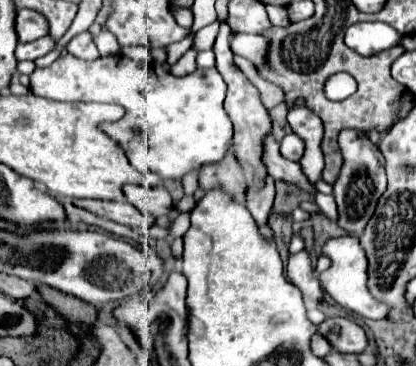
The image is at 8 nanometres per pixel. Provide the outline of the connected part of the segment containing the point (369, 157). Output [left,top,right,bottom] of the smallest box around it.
[333,130,385,236]

